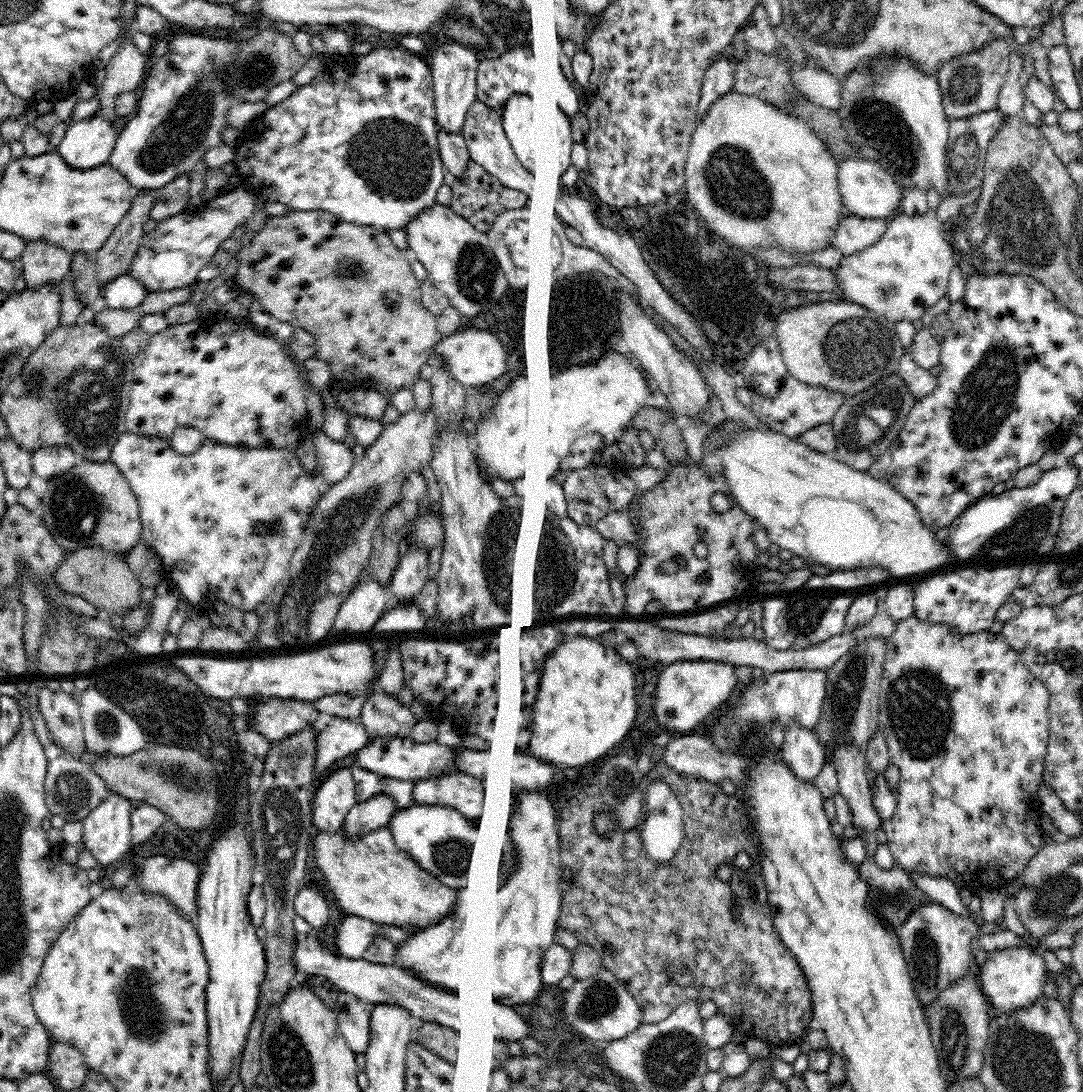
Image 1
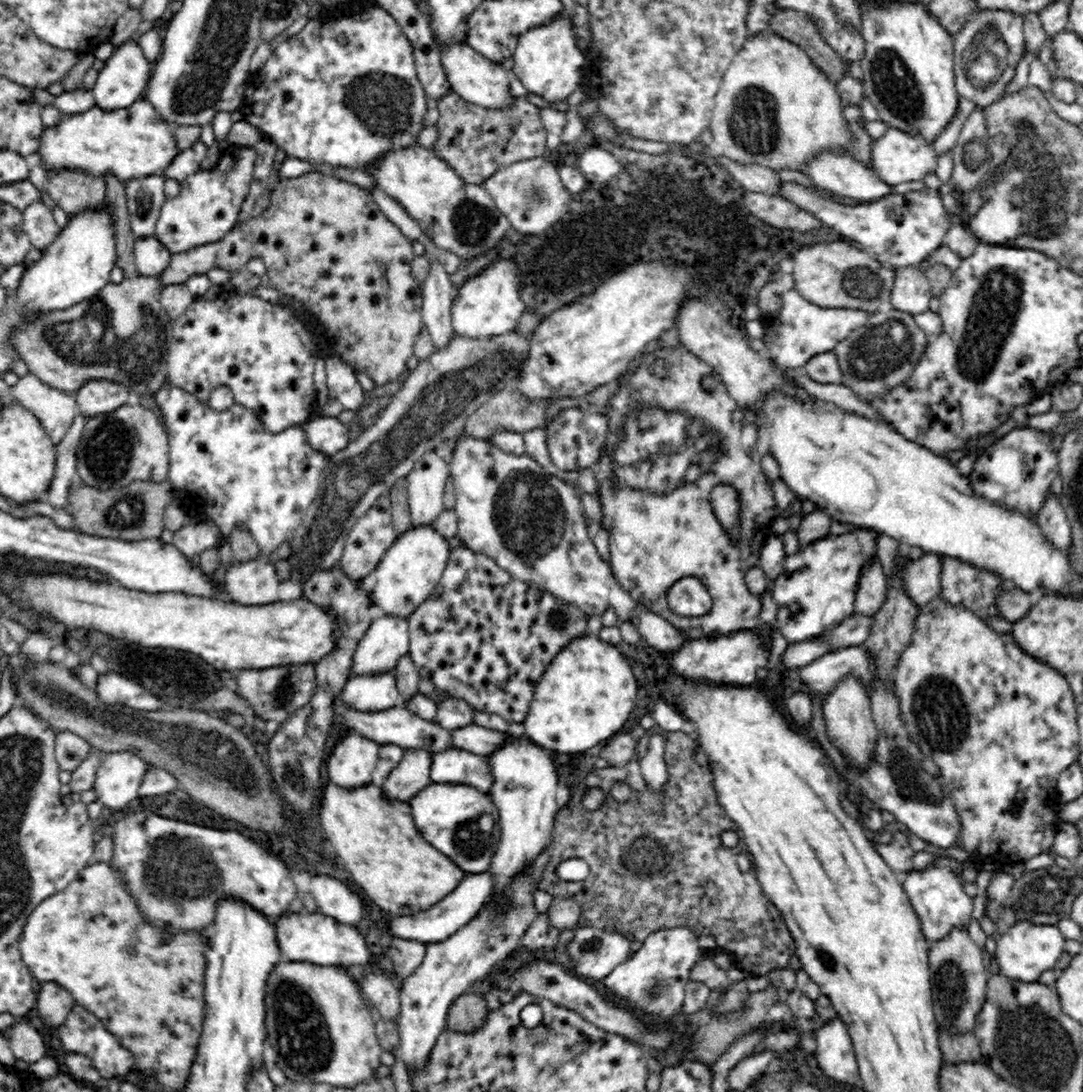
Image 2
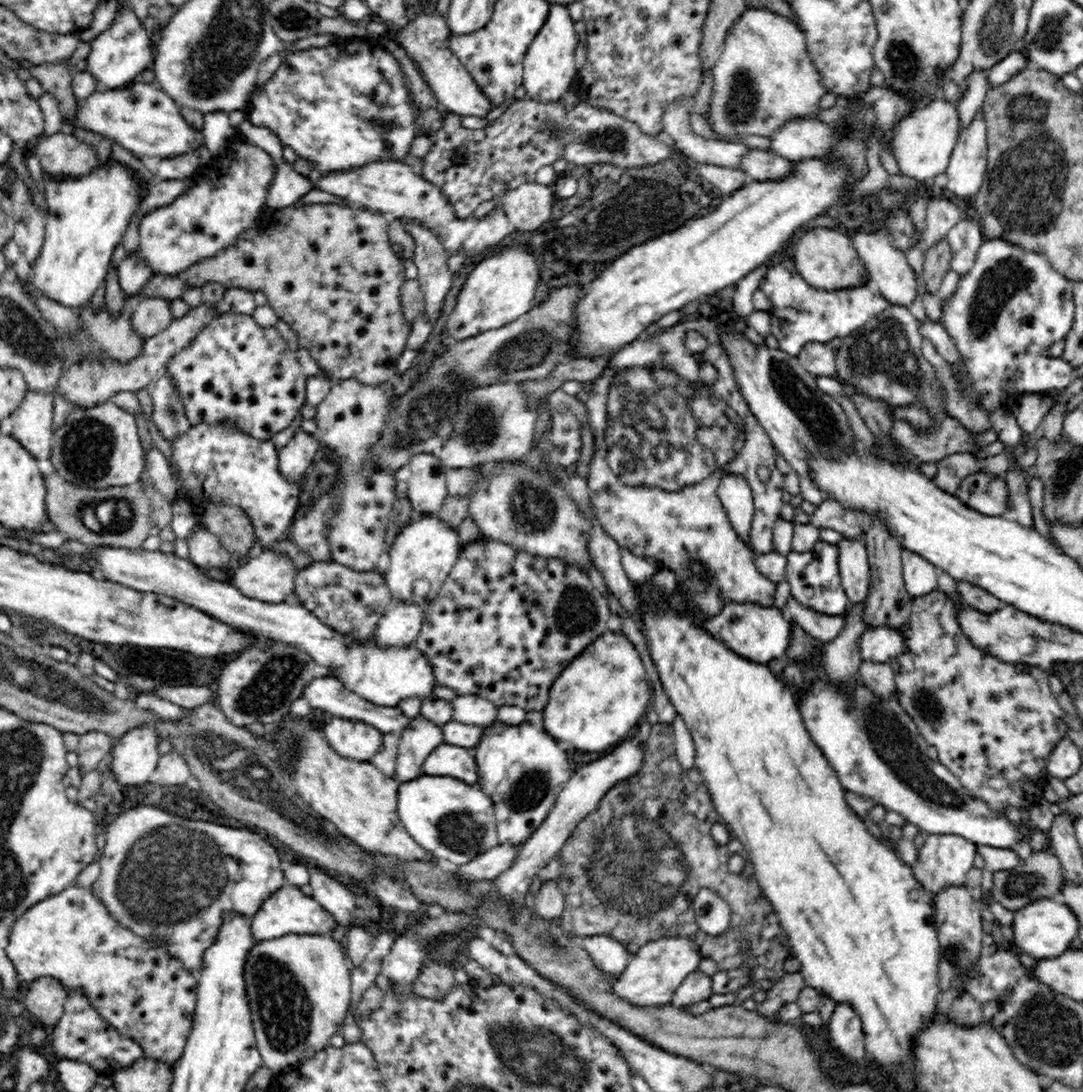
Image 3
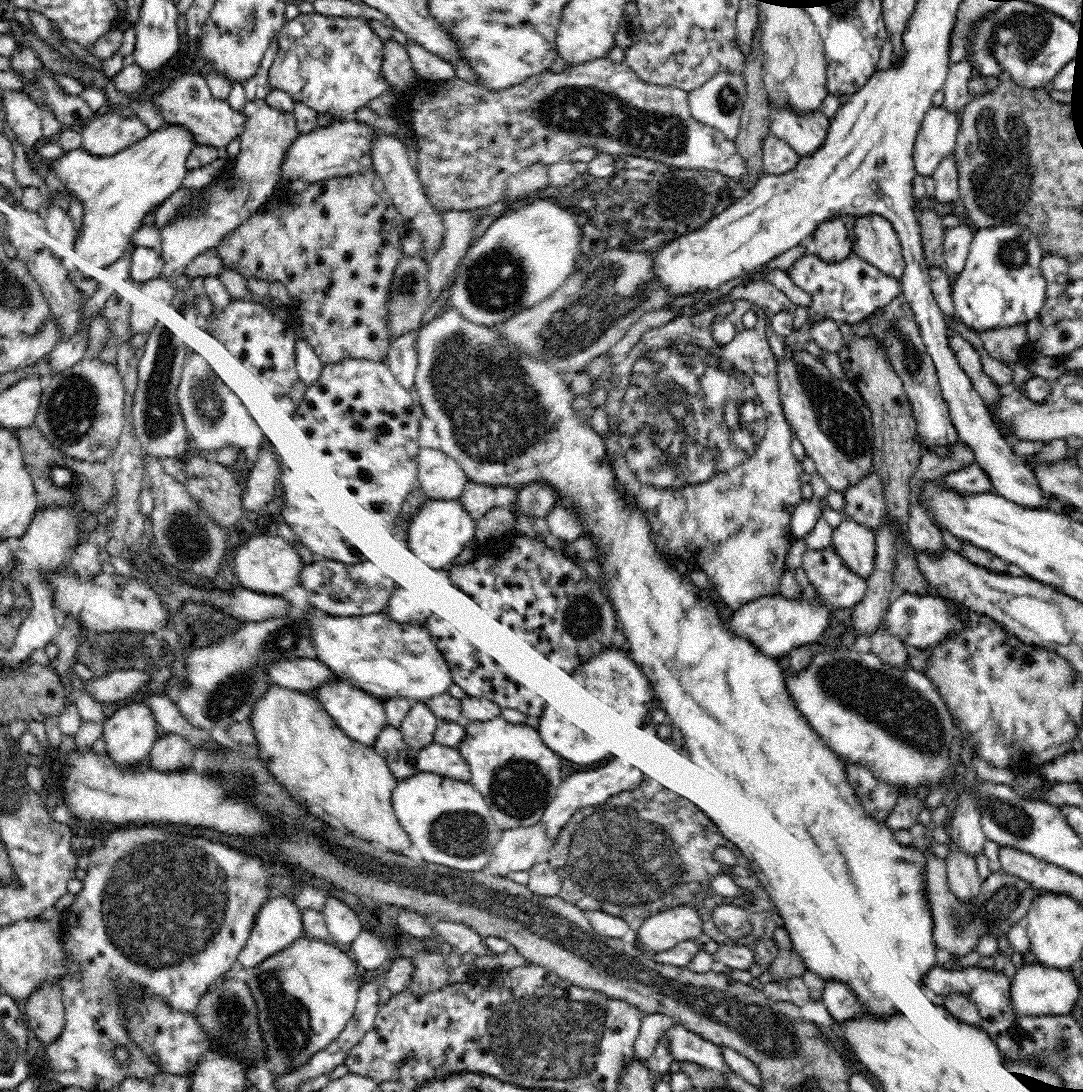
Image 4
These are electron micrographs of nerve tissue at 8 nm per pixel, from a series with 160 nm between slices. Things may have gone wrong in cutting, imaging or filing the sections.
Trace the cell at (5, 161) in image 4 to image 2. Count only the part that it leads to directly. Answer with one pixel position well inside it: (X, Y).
(21, 195)

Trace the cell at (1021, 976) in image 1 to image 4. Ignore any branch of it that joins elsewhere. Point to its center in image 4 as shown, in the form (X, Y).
(1058, 930)

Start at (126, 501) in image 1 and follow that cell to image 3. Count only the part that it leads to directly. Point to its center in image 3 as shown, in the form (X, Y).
(100, 448)

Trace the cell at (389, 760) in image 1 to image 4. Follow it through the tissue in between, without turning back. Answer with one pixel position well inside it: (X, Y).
(297, 675)

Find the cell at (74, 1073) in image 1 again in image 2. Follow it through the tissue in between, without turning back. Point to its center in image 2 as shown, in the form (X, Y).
(55, 1003)

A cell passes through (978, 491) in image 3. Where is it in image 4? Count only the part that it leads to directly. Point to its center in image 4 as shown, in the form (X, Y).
(974, 480)

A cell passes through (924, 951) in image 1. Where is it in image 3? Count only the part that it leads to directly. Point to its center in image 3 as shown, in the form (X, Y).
(944, 860)

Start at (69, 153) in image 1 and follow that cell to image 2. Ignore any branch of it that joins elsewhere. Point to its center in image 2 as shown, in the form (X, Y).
(126, 76)

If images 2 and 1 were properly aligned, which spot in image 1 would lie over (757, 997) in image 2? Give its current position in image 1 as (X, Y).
(771, 1054)

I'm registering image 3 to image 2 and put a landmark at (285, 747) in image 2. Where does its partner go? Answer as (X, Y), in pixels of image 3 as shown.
(287, 744)

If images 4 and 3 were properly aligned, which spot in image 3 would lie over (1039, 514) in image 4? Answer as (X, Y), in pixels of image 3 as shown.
(1026, 536)

